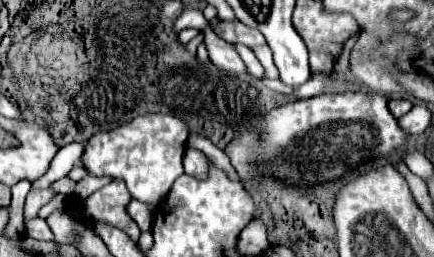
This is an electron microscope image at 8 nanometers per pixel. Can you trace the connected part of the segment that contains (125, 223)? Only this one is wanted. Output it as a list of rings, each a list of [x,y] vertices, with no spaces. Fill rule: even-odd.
[[[112,179],[106,187],[98,189],[90,199],[80,203],[78,211],[82,213],[82,217],[86,221],[96,219],[96,221],[110,223],[110,225],[126,231],[132,239],[138,239],[140,229],[126,211],[130,201],[132,201],[132,195],[128,193],[124,181]]]

